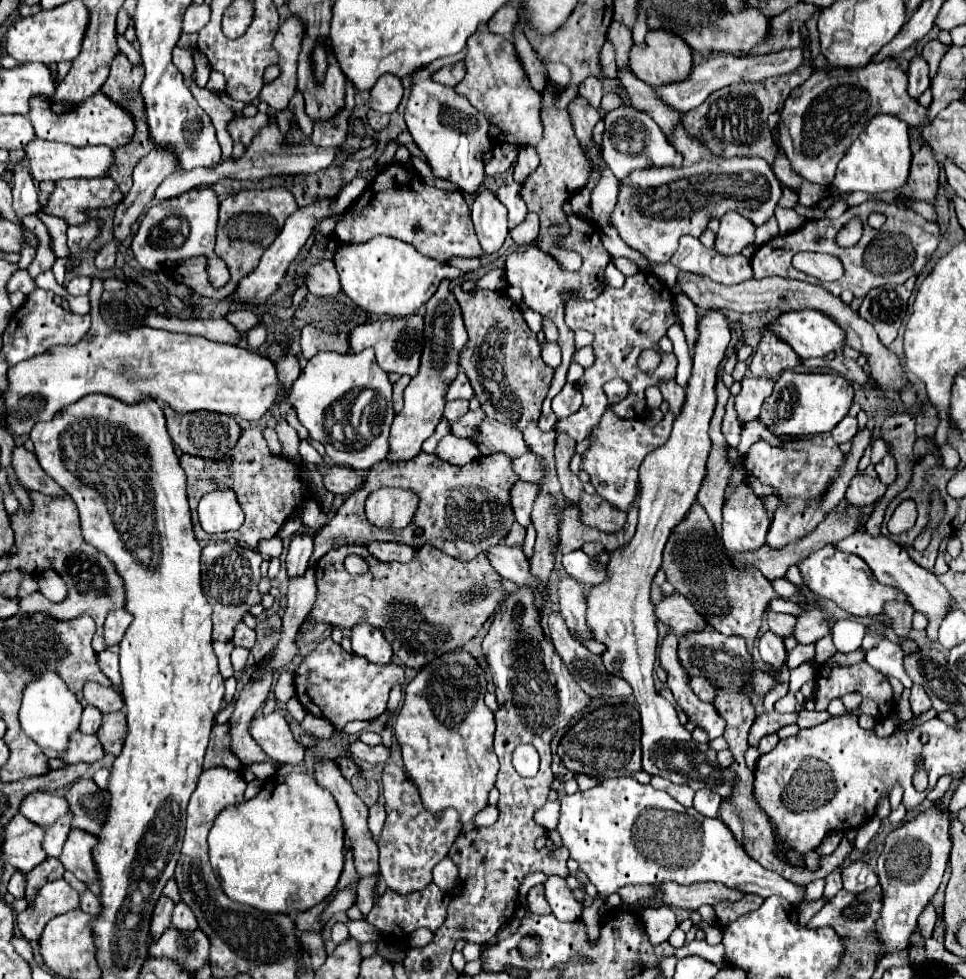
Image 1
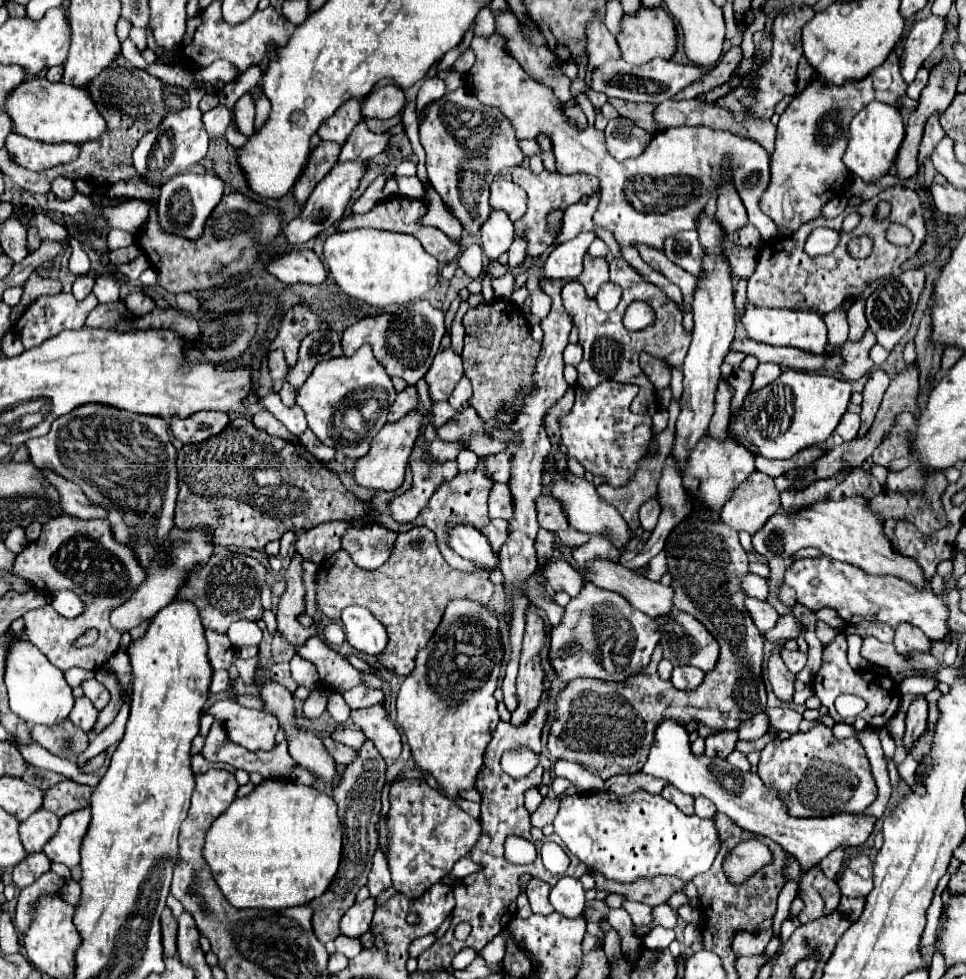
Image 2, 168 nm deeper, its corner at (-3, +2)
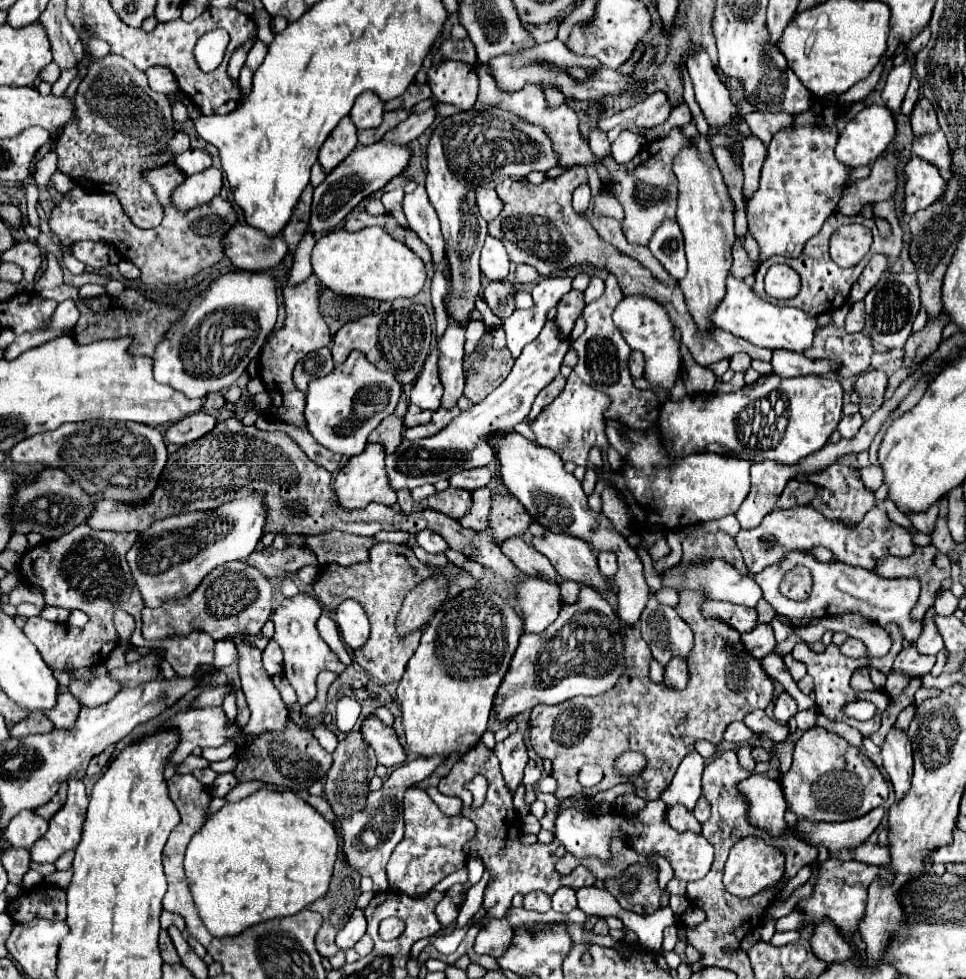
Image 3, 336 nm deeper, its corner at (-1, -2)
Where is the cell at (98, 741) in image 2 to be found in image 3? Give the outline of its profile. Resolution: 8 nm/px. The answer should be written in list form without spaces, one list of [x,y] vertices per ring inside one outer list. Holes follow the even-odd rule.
[[[72,778],[68,782],[66,804],[52,816],[48,832],[30,848],[32,862],[54,864],[64,852],[74,850],[76,844],[80,842],[86,808],[88,808],[86,786],[80,778]]]

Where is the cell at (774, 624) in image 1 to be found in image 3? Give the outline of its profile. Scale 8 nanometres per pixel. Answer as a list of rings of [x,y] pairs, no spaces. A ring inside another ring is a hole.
[[[708,600],[708,604],[702,606],[702,614],[712,616],[712,618],[716,618],[716,616],[724,618],[724,622],[728,622],[732,628],[742,630],[742,632],[750,632],[758,624],[756,608],[748,608],[748,606],[740,606],[740,604],[732,604],[732,602]]]

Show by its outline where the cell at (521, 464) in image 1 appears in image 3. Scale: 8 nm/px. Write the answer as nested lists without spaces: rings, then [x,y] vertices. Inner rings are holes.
[[[490,466],[482,468],[472,468],[472,470],[462,470],[450,478],[454,488],[466,488],[466,490],[478,490],[484,486],[490,486],[492,482],[492,470]]]

